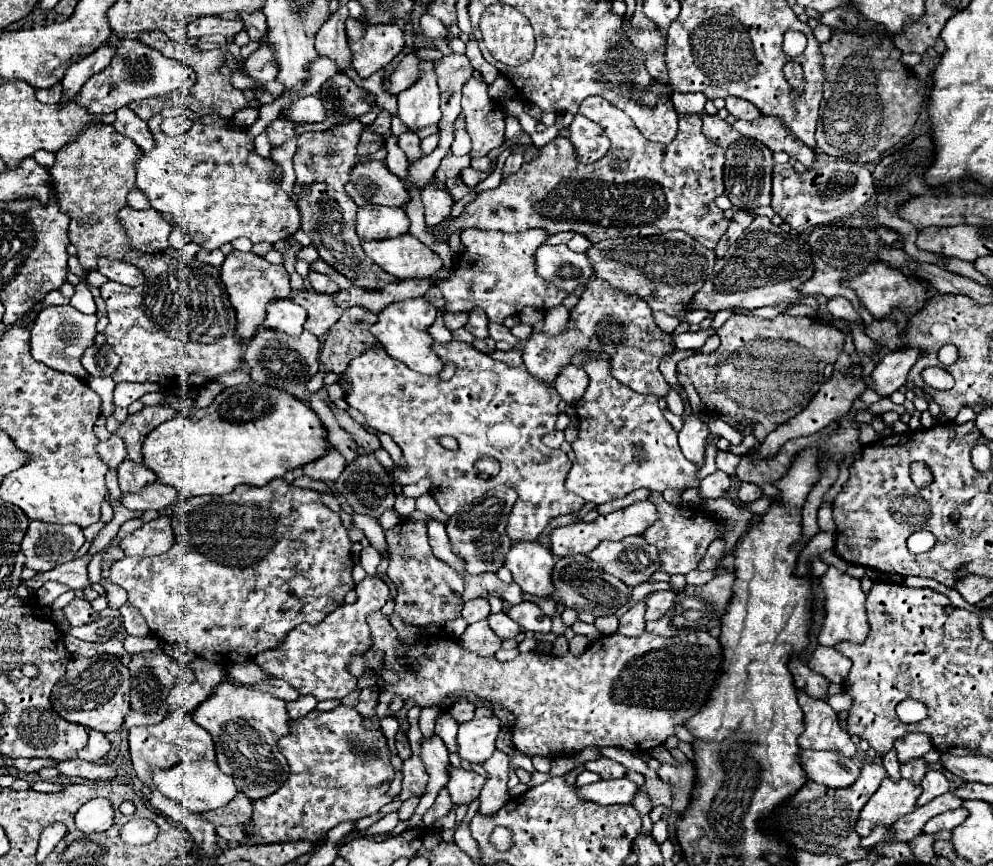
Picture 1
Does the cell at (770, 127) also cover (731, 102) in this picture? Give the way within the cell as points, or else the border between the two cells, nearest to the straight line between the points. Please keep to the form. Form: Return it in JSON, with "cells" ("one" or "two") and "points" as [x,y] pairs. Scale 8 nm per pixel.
{"cells":"two","points":[[737,120],[755,121],[758,117],[761,117],[762,115]]}

